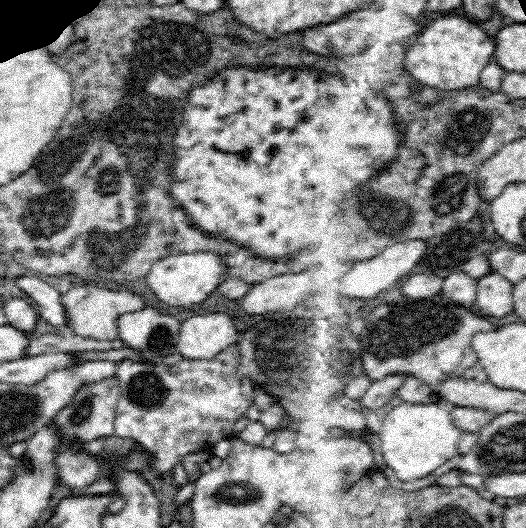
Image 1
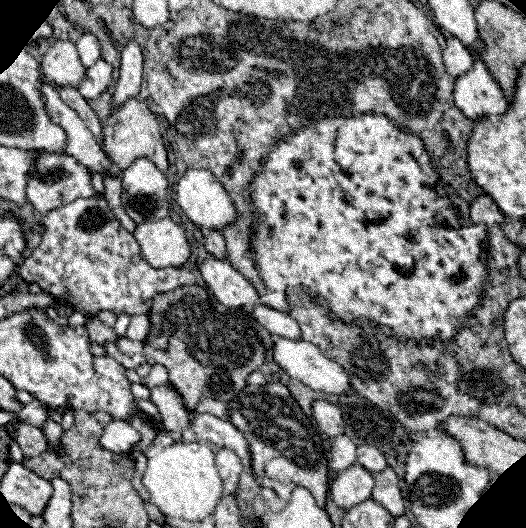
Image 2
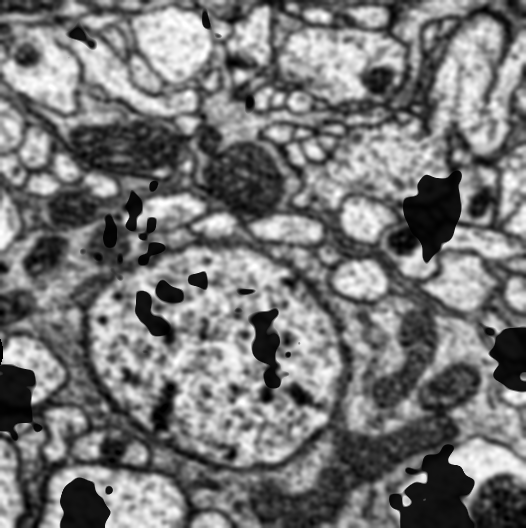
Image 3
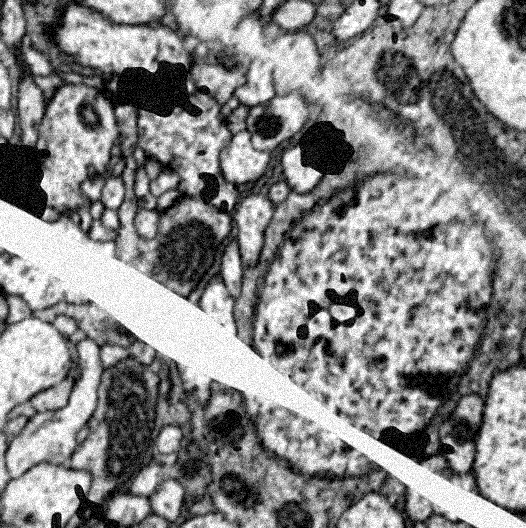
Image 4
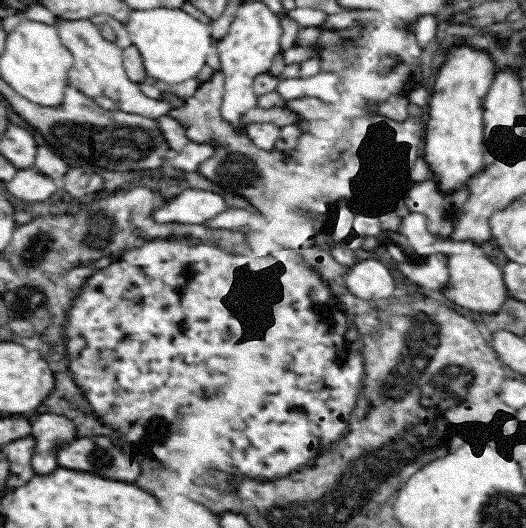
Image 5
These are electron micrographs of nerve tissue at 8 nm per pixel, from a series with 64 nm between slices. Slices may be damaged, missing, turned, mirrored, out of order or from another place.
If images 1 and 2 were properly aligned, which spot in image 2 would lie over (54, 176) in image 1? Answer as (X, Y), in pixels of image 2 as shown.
(238, 40)

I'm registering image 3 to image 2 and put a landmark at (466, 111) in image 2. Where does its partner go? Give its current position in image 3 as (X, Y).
(217, 517)

